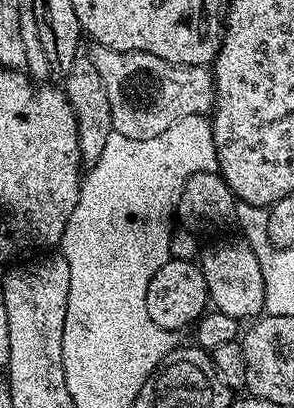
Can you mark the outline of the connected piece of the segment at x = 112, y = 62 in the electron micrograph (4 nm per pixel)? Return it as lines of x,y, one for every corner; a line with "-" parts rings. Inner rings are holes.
100,46
93,50
88,57
104,83
104,93
108,93
116,134
123,134
132,141
147,141
159,136
182,117
205,116
214,106
214,80
206,67
176,67
143,51
113,51
-
138,95
142,99
154,95
154,103
138,103

